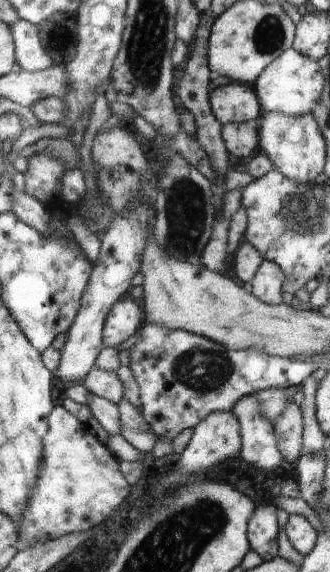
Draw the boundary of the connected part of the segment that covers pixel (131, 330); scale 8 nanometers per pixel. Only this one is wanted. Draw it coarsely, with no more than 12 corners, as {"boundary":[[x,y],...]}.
{"boundary":[[117,300],[102,330],[105,347],[116,347],[138,332],[143,310]]}

